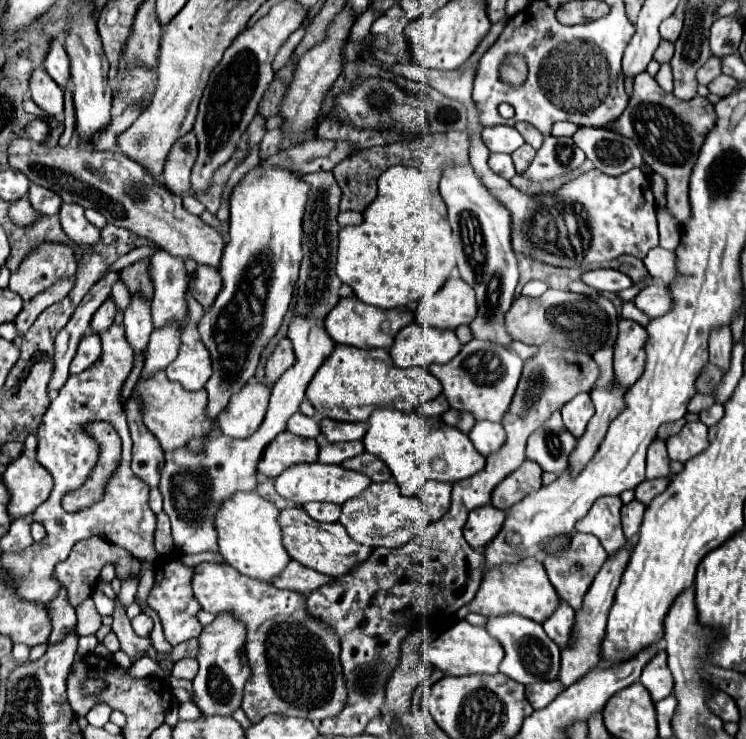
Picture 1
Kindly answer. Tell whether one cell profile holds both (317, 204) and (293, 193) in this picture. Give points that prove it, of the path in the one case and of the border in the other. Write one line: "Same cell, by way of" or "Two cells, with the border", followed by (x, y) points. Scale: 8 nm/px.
Two cells, with the border (297, 281), (303, 258), (301, 245), (301, 239), (303, 239), (302, 224), (309, 192), (309, 184), (306, 184), (301, 176)

